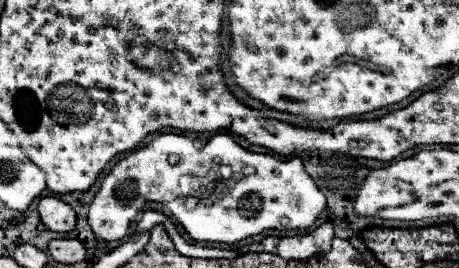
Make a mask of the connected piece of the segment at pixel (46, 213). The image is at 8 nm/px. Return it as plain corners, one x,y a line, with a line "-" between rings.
54,196
42,198
38,204
38,210
40,210
40,218
48,230
70,232
76,228
76,212
72,210
72,206
68,206
60,198
54,198

